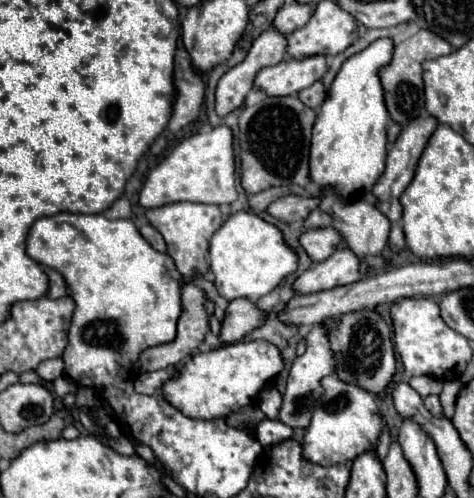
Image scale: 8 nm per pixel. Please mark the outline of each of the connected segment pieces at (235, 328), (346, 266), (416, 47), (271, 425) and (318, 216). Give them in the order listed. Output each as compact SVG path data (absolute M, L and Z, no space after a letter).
M237 298L231 300L227 310L225 310L225 318L221 322L221 332L219 332L219 340L221 342L237 342L241 340L247 332L251 332L253 328L263 324L263 310L259 310L251 300L247 298Z
M337 250L327 260L313 264L309 270L305 270L295 282L293 290L297 294L313 294L321 290L329 290L335 286L345 286L361 280L359 274L359 258L349 250Z
M419 30L417 34L399 42L393 48L391 62L379 70L379 80L381 80L381 86L385 92L385 106L387 106L391 122L405 126L405 124L409 124L409 120L415 120L417 116L427 116L425 114L425 100L423 100L421 64L429 58L439 58L439 56L451 54L451 50L453 48L443 38L439 38L437 34L433 34L429 30Z
M263 420L255 432L257 432L255 436L263 448L289 440L293 436L293 428L289 428L287 424L281 424L281 420Z
M315 208L307 218L305 218L305 222L303 222L303 226L309 230L309 228L327 228L327 226L331 226L331 216L329 214L325 214L325 212L321 212L319 208Z

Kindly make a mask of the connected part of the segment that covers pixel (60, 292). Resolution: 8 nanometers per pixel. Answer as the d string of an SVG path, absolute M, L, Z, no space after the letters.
M41 266L41 268L43 268L43 272L49 278L49 292L47 292L47 296L49 298L61 298L61 296L65 296L67 294L67 286L65 286L63 276L59 272L55 272L53 268L47 268L47 266Z

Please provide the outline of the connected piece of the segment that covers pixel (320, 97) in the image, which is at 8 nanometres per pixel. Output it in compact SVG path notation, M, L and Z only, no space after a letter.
M317 80L315 84L311 84L309 88L305 88L305 90L301 90L301 92L297 94L297 98L299 98L305 106L309 106L309 108L313 108L313 110L317 110L317 108L325 102L325 96L327 96L327 90L325 90L325 86L323 86L321 80Z

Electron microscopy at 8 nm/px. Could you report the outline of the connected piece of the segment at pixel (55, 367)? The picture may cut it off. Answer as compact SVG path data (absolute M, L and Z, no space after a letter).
M53 358L53 360L43 360L37 370L39 378L47 380L47 382L53 382L55 378L59 378L63 374L63 360L61 358Z

